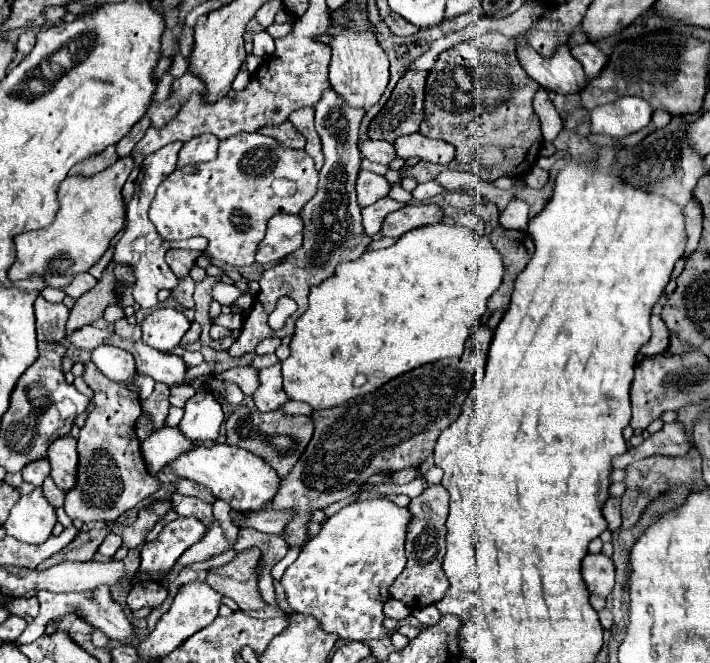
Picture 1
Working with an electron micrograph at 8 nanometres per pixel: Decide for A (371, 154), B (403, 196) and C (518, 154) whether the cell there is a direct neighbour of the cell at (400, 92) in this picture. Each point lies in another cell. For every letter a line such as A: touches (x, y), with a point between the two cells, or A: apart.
A: touches (380, 139)
B: apart
C: touches (423, 100)

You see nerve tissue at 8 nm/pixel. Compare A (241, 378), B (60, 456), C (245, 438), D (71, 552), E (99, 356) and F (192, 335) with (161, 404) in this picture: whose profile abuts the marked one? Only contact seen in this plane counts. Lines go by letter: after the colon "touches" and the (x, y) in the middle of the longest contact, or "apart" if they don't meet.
A: apart
B: apart
C: apart
D: apart
E: touches (151, 393)
F: apart

